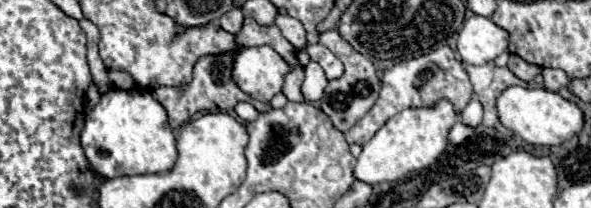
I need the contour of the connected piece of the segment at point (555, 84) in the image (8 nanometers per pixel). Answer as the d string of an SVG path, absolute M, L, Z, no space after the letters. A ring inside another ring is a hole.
M545 68L543 78L545 78L545 88L553 90L553 92L557 92L557 90L561 90L561 88L565 88L569 84L567 74L563 70L559 70L559 68Z

